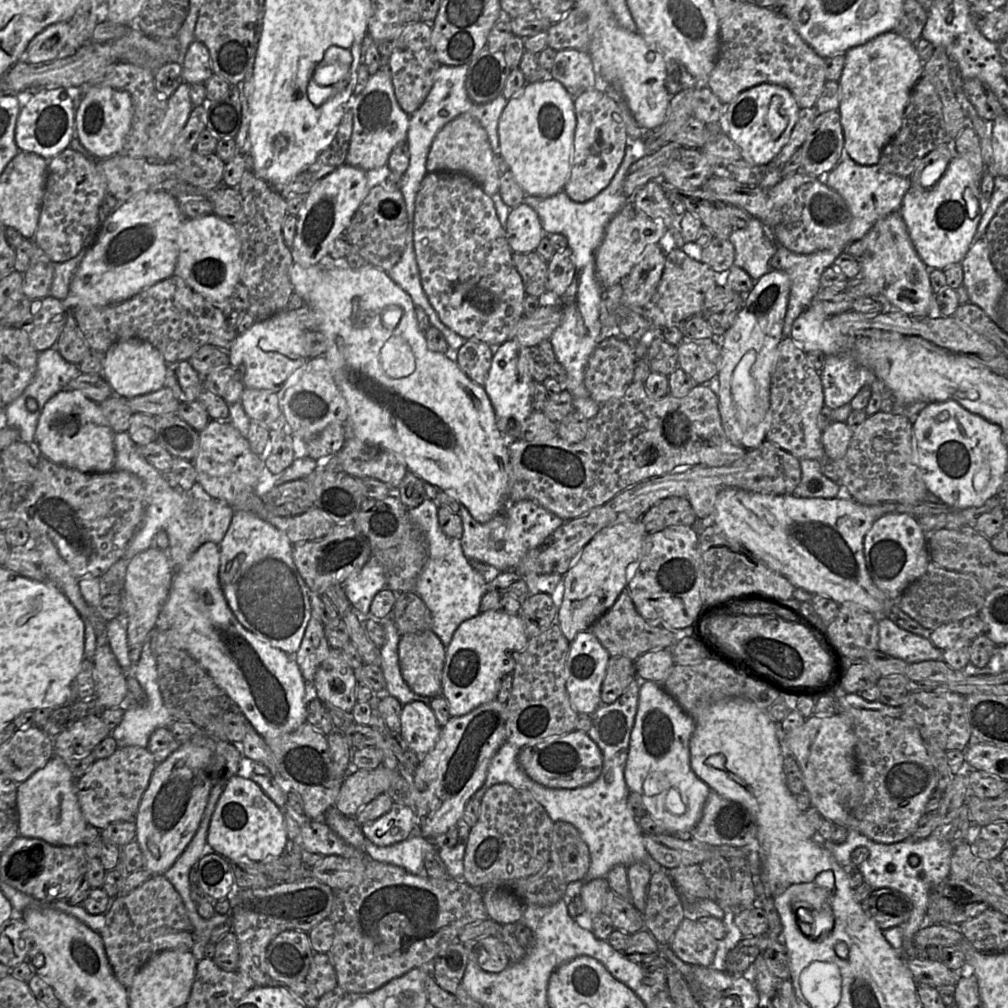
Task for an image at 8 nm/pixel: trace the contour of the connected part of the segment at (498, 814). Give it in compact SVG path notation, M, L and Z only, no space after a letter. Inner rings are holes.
M507 783L493 785L485 792L484 796L482 797L478 821L473 827L471 827L469 833L469 838L464 856L464 873L462 880L468 883L471 887L480 890L488 886L499 886L508 881L527 878L529 876L539 873L542 869L546 867L548 863L550 863L550 846L553 826L554 822L549 817L546 809L535 799L535 797L530 791L514 787L513 785Z

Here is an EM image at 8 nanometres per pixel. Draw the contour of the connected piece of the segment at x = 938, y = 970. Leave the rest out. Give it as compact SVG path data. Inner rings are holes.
M905 958L905 963L917 983L938 987L942 985L956 985L959 979L959 974L948 968L941 961Z

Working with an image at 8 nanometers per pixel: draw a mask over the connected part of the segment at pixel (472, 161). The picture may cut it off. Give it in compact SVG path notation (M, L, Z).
M461 114L447 123L435 136L428 157L428 172L456 172L471 177L491 197L499 191L500 173L488 136L481 124L469 114Z

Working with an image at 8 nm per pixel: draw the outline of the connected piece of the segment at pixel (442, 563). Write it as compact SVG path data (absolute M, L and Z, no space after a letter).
M424 498L419 505L408 508L411 520L424 532L429 546L429 555L418 575L414 591L425 602L431 615L431 627L445 649L449 646L458 626L480 613L480 602L487 590L487 581L477 572L464 555L459 539L445 535L438 524L438 504Z

